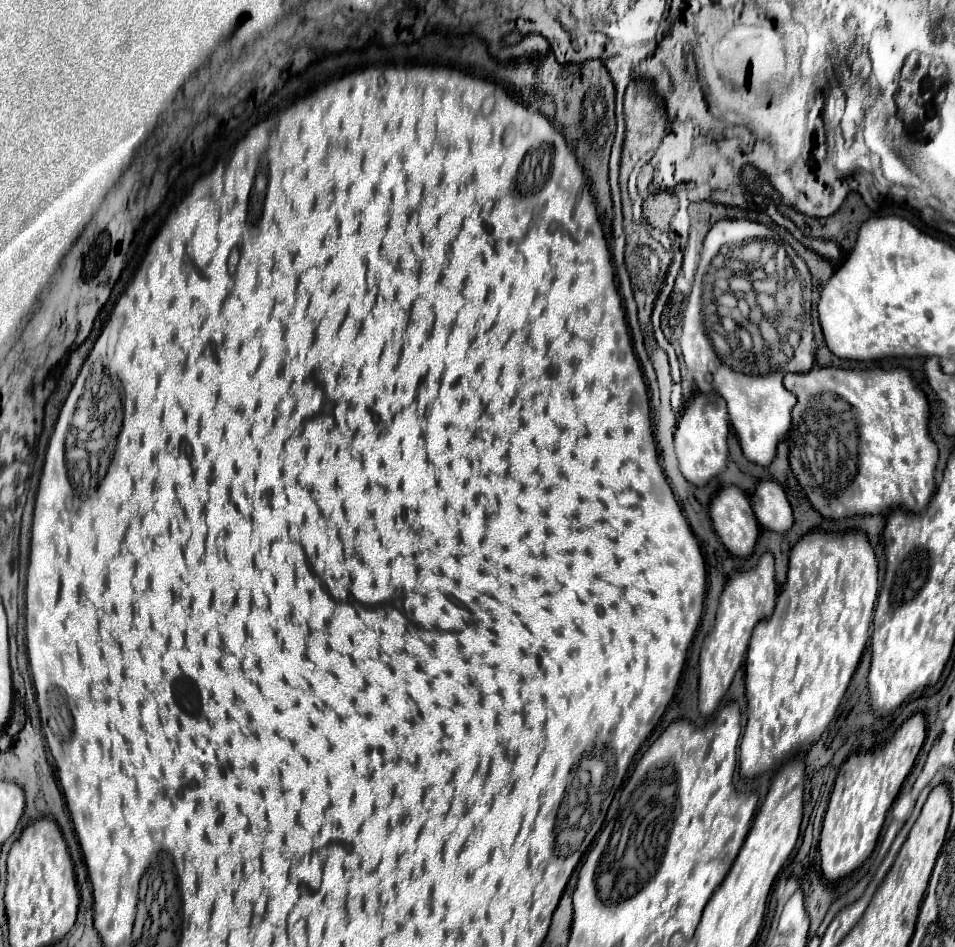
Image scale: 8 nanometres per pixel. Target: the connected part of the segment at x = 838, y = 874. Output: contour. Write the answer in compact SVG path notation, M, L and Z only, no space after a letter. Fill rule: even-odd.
M922 713L912 715L894 735L894 739L874 753L858 753L840 767L820 837L820 865L828 881L842 879L856 871L874 851L882 831L886 813L896 799L904 779L914 767L916 755L926 737L926 721Z

